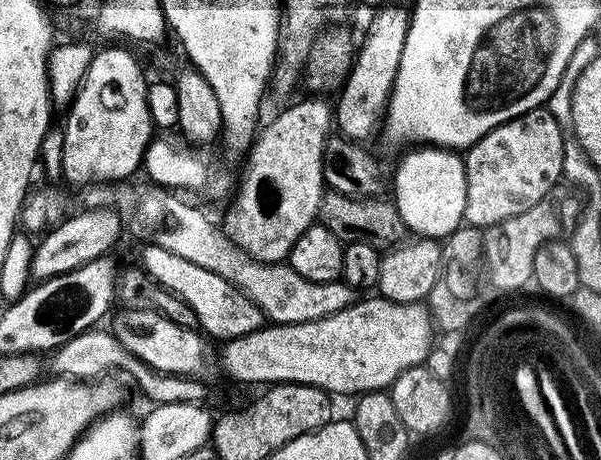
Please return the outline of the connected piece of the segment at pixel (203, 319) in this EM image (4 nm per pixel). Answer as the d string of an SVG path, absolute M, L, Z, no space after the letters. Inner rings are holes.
M146 244L144 248L141 265L145 268L146 275L155 284L162 285L167 292L174 293L193 312L194 319L198 321L196 324L210 338L218 337L218 342L224 343L254 333L266 324L267 318L261 308L236 285L215 275L215 271L207 271L179 255L171 255L171 251L163 251L163 247L158 245Z

